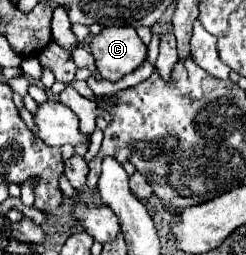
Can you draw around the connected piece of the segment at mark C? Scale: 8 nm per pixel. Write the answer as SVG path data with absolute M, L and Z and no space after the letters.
M133 26L103 28L101 34L91 38L89 48L97 72L103 80L111 82L133 72L147 58L147 46L141 42Z

